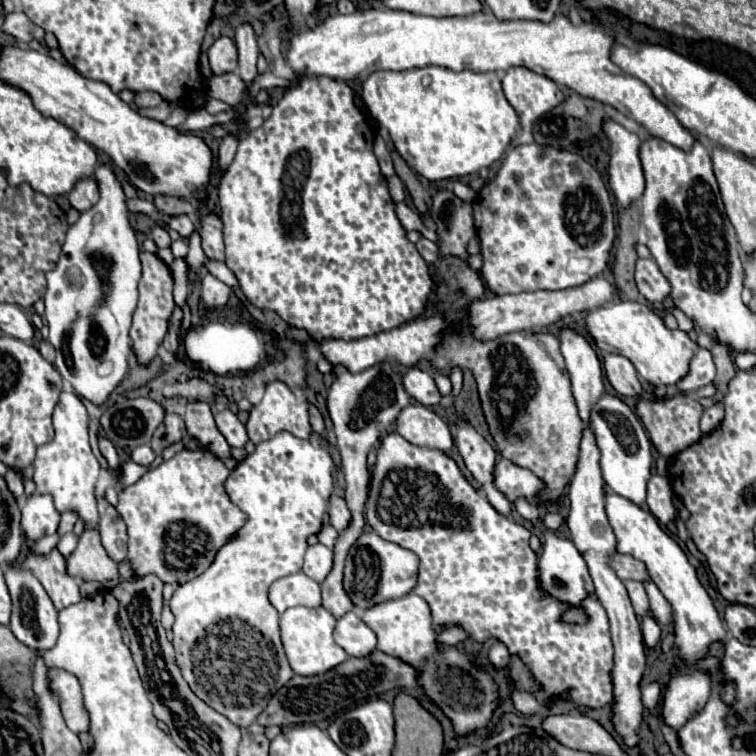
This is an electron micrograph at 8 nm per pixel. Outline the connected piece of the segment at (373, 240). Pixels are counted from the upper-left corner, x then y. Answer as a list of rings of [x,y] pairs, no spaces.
[[[301,75],[299,81],[295,81],[289,89],[285,89],[281,101],[273,107],[271,117],[239,143],[233,163],[219,183],[219,207],[223,219],[225,257],[227,257],[225,265],[235,273],[235,277],[241,283],[241,291],[247,295],[247,299],[253,305],[279,313],[283,321],[287,321],[291,327],[307,331],[309,337],[315,341],[361,339],[399,327],[423,311],[427,297],[433,289],[433,279],[429,275],[427,263],[423,261],[415,245],[407,241],[405,231],[395,215],[387,181],[381,175],[379,163],[373,153],[373,141],[375,141],[375,129],[371,127],[367,117],[357,109],[353,89],[345,81],[335,81],[331,77]]]

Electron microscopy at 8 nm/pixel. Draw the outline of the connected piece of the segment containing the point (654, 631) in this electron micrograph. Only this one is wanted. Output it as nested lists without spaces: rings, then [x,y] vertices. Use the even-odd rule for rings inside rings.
[[[645,617],[641,621],[641,633],[643,633],[643,641],[649,649],[653,649],[657,643],[659,643],[659,637],[661,637],[661,629],[657,625],[657,621],[653,617]]]

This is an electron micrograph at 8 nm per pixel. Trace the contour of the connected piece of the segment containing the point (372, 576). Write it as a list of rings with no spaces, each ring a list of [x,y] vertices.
[[[375,531],[363,533],[351,547],[345,561],[345,591],[351,601],[363,609],[387,599],[397,599],[413,591],[417,583],[419,557],[391,541],[383,541]]]

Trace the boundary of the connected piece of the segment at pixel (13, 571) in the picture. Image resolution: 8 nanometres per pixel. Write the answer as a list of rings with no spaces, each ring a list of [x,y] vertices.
[[[13,565],[5,567],[5,579],[7,579],[11,599],[13,599],[13,613],[11,613],[13,635],[29,649],[35,649],[41,653],[51,649],[59,637],[59,621],[57,621],[57,609],[53,607],[43,585],[33,577],[33,573],[13,567]]]

